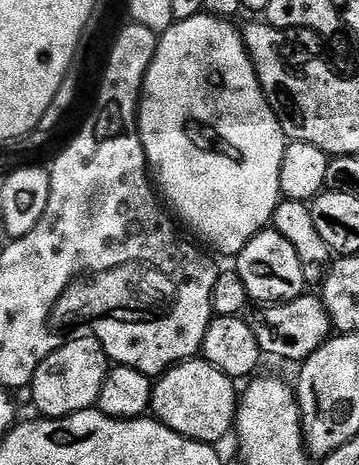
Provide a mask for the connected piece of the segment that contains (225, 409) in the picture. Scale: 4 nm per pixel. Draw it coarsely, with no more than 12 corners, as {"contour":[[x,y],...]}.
{"contour":[[204,359],[166,369],[152,416],[192,441],[235,425],[234,378]]}

